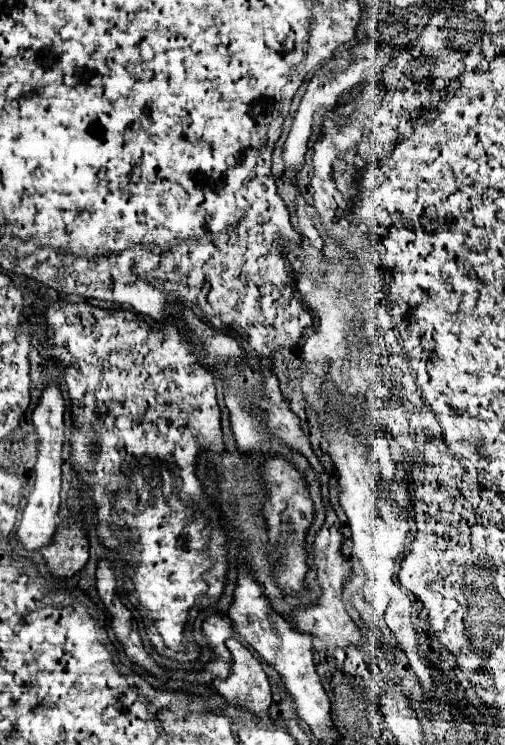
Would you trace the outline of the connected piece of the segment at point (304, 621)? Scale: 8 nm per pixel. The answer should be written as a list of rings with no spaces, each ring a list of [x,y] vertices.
[[[326,506],[326,524],[324,530],[320,530],[320,534],[316,536],[316,550],[318,544],[322,546],[320,552],[316,552],[314,556],[314,564],[318,570],[318,584],[322,586],[322,596],[308,606],[294,606],[292,608],[292,620],[296,624],[298,630],[310,632],[314,636],[318,636],[320,640],[324,640],[330,646],[350,646],[350,644],[360,644],[362,642],[362,634],[356,628],[356,624],[352,622],[352,618],[348,616],[344,602],[342,602],[342,586],[344,582],[350,578],[350,564],[348,560],[342,558],[340,554],[340,544],[342,544],[342,534],[340,534],[340,522],[334,514],[334,510],[330,506]]]

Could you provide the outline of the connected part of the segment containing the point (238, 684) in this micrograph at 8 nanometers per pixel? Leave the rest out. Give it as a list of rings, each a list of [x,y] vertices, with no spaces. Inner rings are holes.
[[[228,638],[228,640],[226,640],[226,648],[232,652],[234,662],[232,662],[232,668],[230,668],[228,678],[224,678],[224,680],[214,678],[214,682],[212,682],[214,688],[216,688],[228,702],[232,702],[234,706],[246,706],[250,712],[254,712],[256,716],[260,716],[262,728],[268,728],[274,720],[268,718],[268,706],[270,706],[272,698],[270,698],[270,682],[268,682],[266,672],[262,670],[260,662],[252,656],[252,652],[250,652],[246,646],[242,646],[236,638]]]

